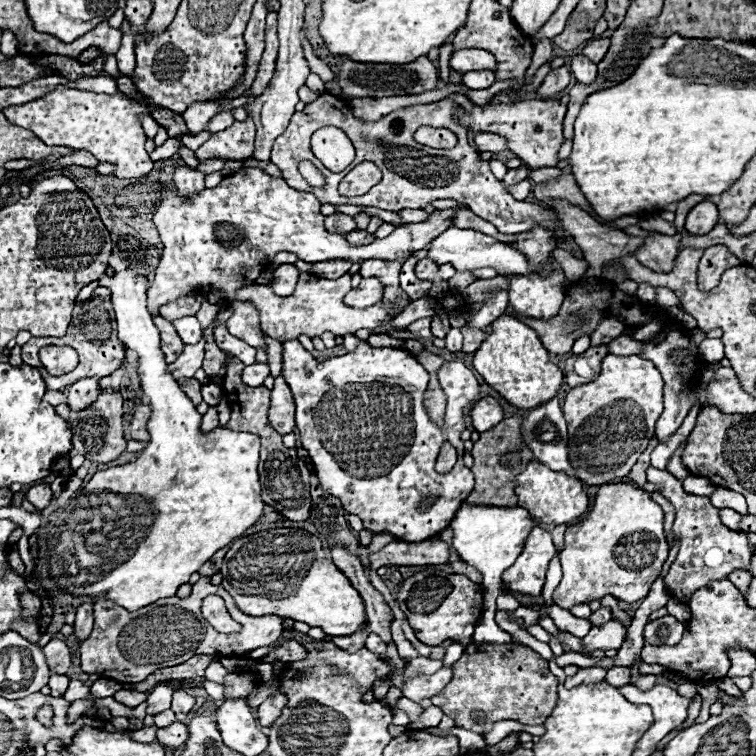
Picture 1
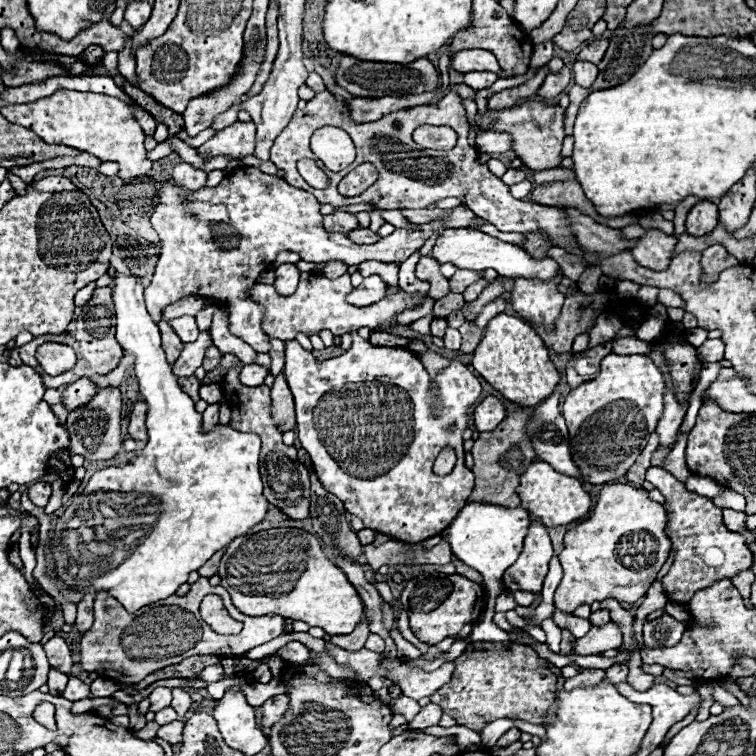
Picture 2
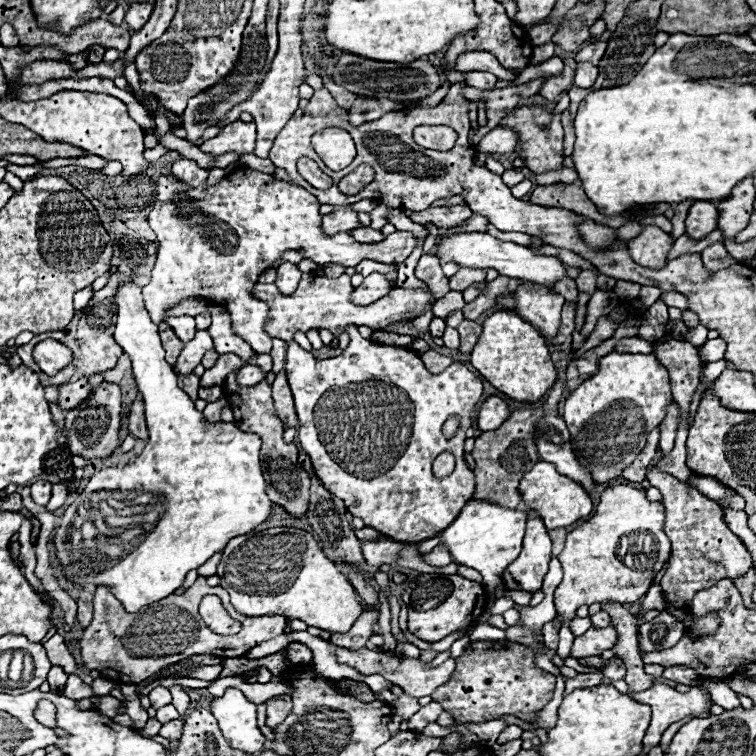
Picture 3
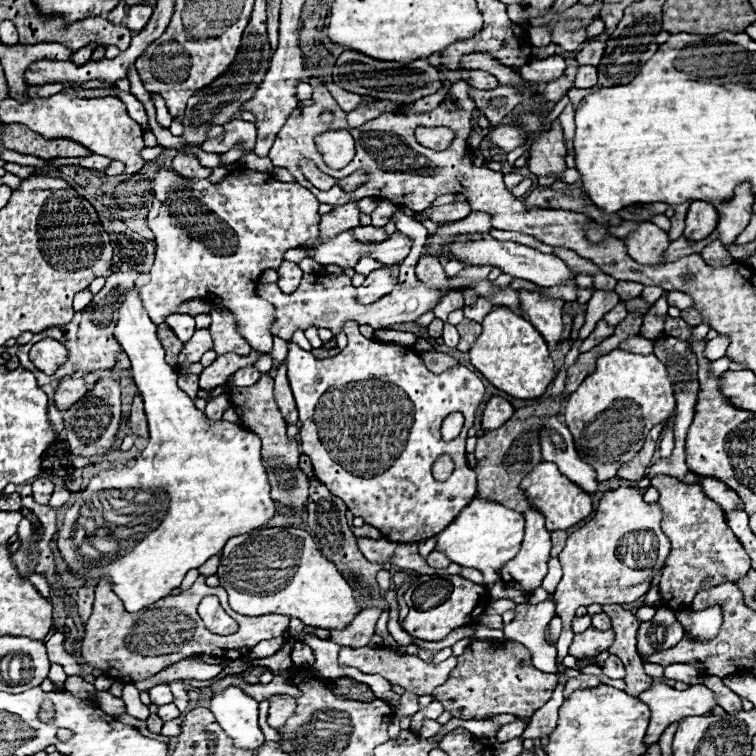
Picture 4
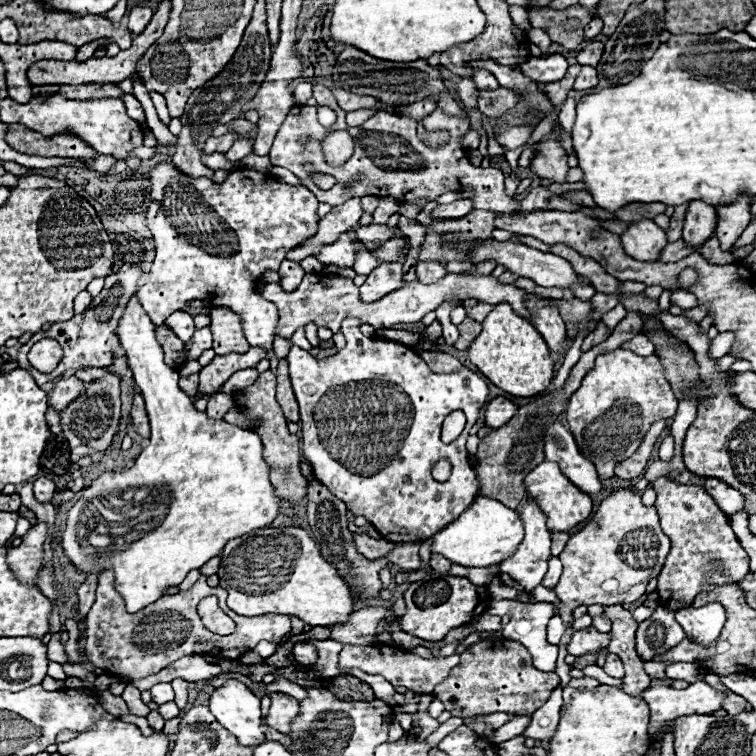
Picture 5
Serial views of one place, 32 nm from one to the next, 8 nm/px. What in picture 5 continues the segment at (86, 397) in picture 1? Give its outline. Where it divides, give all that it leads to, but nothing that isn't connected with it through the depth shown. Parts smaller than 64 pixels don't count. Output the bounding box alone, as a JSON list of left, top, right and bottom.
[50,376,84,410]

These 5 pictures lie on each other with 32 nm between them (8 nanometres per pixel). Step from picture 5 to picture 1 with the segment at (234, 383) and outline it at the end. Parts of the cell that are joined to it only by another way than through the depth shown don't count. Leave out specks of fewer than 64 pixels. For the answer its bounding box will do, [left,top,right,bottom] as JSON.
[242,362,270,386]

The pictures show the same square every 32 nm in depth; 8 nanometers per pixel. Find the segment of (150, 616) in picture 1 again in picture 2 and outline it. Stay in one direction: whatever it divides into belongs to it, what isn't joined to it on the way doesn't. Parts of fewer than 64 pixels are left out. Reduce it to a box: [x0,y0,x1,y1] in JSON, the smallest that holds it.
[80,578,284,684]

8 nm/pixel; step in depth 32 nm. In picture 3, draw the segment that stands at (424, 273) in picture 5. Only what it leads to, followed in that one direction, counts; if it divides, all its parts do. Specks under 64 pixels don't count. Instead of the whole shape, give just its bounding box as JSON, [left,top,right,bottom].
[416,254,448,298]

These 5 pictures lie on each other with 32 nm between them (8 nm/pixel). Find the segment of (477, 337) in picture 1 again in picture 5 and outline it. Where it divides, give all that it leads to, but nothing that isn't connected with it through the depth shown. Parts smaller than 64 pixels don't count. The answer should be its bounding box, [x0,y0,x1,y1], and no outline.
[454,318,482,350]

